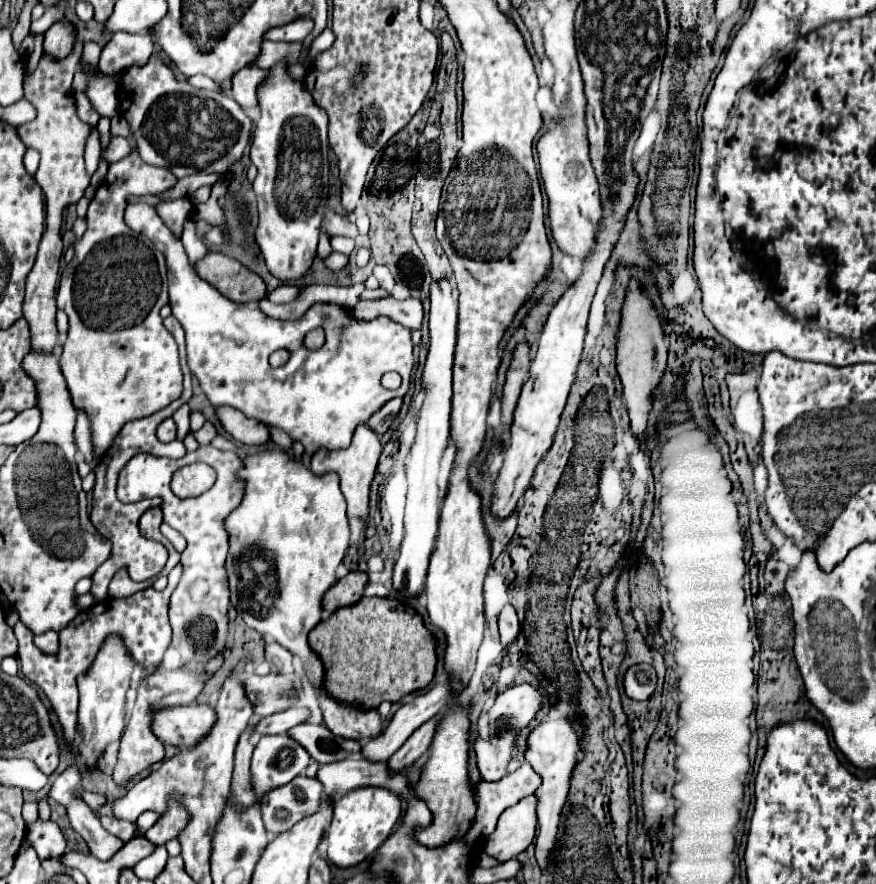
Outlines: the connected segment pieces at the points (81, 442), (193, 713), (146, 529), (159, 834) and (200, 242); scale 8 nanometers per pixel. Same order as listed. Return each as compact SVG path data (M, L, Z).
M78 416L74 436L78 440L78 448L86 454L86 460L92 462L92 448L90 448L90 426L86 424L86 416Z
M188 704L188 706L160 706L152 708L152 732L158 740L166 740L172 746L196 744L202 734L210 732L214 726L214 710L206 704Z
M150 508L140 518L140 532L142 532L142 536L152 538L152 540L158 540L158 542L162 542L162 544L168 546L170 542L158 530L160 524L162 524L162 512L160 512L160 508Z
M174 800L170 802L170 808L166 816L162 816L150 830L144 832L144 838L148 838L152 844L164 844L178 836L178 832L188 824L188 812Z
M186 218L180 240L182 240L182 244L186 248L186 254L188 254L188 258L190 258L192 264L194 264L194 260L200 260L202 256L206 256L206 250L208 250L206 240L196 234L196 228L194 228L192 218Z

